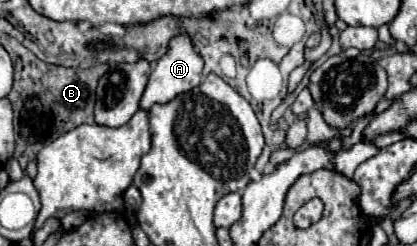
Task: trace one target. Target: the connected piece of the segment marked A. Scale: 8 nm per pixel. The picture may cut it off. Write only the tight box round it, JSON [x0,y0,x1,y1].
[141,34,203,110]

